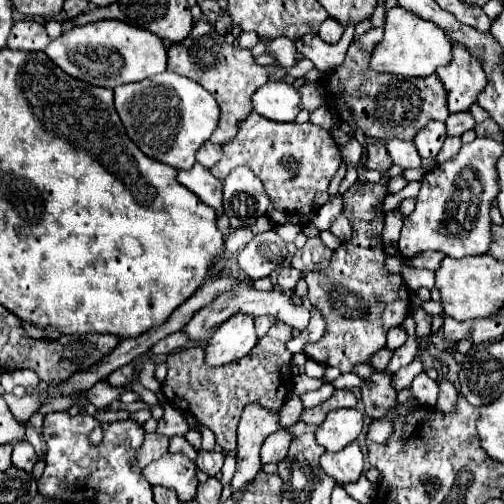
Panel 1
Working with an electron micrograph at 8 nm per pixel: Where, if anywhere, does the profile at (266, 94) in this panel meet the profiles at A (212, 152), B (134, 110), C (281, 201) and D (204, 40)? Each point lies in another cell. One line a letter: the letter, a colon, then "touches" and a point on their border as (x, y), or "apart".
A: apart
B: apart
C: touches (271, 119)
D: touches (255, 92)

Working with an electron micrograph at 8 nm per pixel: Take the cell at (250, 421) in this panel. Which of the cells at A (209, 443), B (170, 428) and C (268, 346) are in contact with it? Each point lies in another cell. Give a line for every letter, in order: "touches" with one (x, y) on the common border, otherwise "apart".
A: apart
B: apart
C: touches (240, 416)

